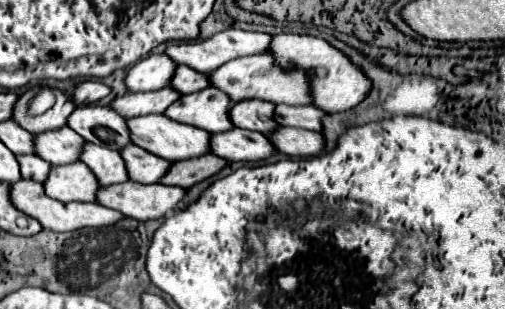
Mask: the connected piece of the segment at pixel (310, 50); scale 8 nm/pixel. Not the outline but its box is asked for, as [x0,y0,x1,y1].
[266,34,370,114]

